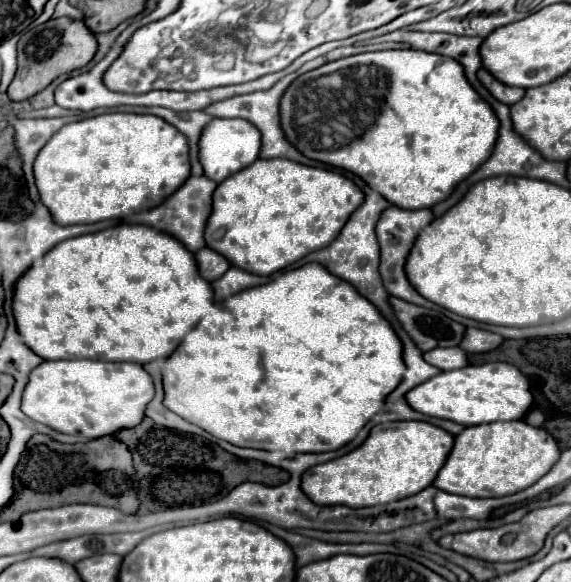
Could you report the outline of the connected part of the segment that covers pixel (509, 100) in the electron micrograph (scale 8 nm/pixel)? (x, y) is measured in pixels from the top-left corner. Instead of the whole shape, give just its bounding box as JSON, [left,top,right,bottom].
[479,69,525,105]

